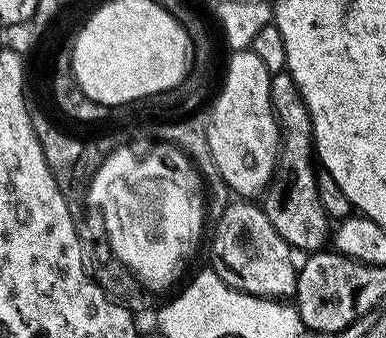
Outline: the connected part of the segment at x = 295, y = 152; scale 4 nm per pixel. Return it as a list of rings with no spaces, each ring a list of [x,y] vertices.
[[[286,69],[272,75],[270,101],[276,108],[280,134],[287,138],[283,140],[280,158],[276,161],[276,172],[262,195],[264,212],[266,217],[270,217],[270,225],[274,225],[274,229],[278,229],[280,236],[297,252],[325,250],[330,243],[330,220],[318,197],[318,163],[314,158],[314,144],[311,140],[312,118],[308,106],[301,101],[300,90],[294,85],[292,74]]]

